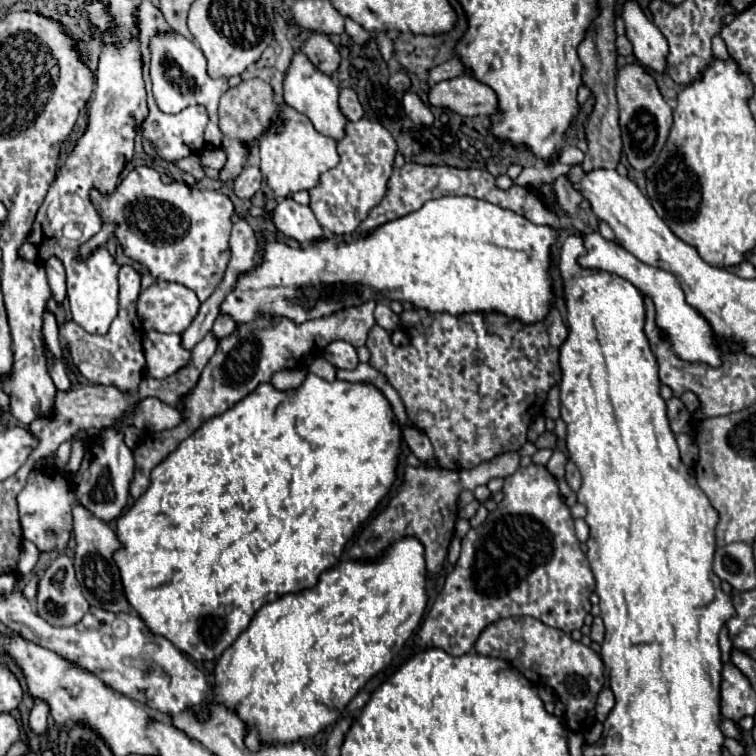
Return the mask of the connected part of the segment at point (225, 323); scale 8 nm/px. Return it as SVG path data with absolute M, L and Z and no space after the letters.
M216 319L214 327L212 327L212 333L216 339L224 339L228 335L232 335L232 331L236 329L236 325L232 323L232 319Z

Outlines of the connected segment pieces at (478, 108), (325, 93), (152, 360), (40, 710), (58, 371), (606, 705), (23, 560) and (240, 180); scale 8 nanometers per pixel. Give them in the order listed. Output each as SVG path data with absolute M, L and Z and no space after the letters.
M456 77L440 81L430 89L430 105L446 107L458 115L498 115L496 93L474 77Z
M296 53L296 57L290 63L290 69L286 71L286 79L284 79L284 101L294 107L296 111L308 115L308 119L314 123L316 131L320 131L322 135L328 135L336 141L340 141L344 137L344 129L348 119L342 115L340 107L338 107L338 87L334 83L332 77L320 73L304 53Z
M146 331L142 339L146 355L146 375L154 379L164 379L176 373L184 363L188 363L190 351L180 347L180 335L166 335L158 331Z
M40 701L34 709L32 709L32 715L30 715L30 729L36 731L36 733L46 733L48 731L48 723L46 723L46 715L48 713L48 703L46 701Z
M44 345L44 355L46 355L48 373L50 373L52 381L54 381L54 385L56 385L56 387L60 387L62 391L66 391L66 389L70 387L70 383L72 383L72 381L70 381L70 377L68 377L68 373L66 373L66 367L64 367L62 359L54 359L46 345Z
M604 687L598 695L598 701L596 701L596 719L598 721L604 721L610 713L610 709L614 707L614 695L612 695L612 689Z
M24 541L20 561L18 561L18 573L30 573L38 561L38 555L40 555L40 551L36 551L36 545Z
M244 167L244 171L240 173L240 177L234 179L232 183L232 189L234 193L240 197L240 199L250 199L258 189L260 189L260 183L262 183L262 173L258 167Z

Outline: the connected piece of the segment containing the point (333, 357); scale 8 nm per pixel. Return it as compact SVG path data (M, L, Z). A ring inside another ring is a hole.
M330 341L324 349L324 357L338 369L356 369L358 365L356 349L346 341Z

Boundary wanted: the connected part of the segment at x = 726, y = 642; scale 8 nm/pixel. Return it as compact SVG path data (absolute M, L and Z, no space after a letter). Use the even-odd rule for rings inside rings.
M724 625L720 631L720 651L722 651L722 661L728 663L730 661L730 651L732 651L732 641L728 635L728 627Z

